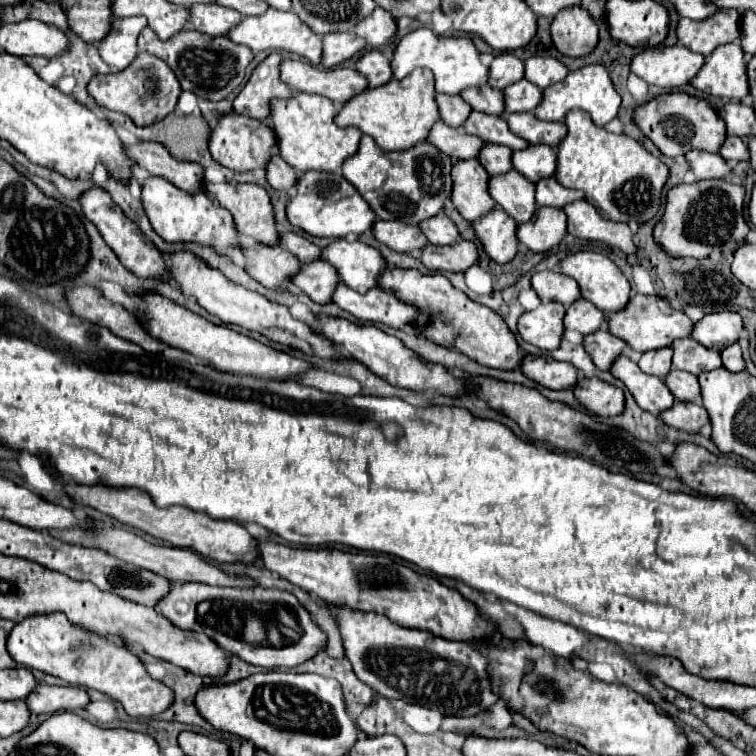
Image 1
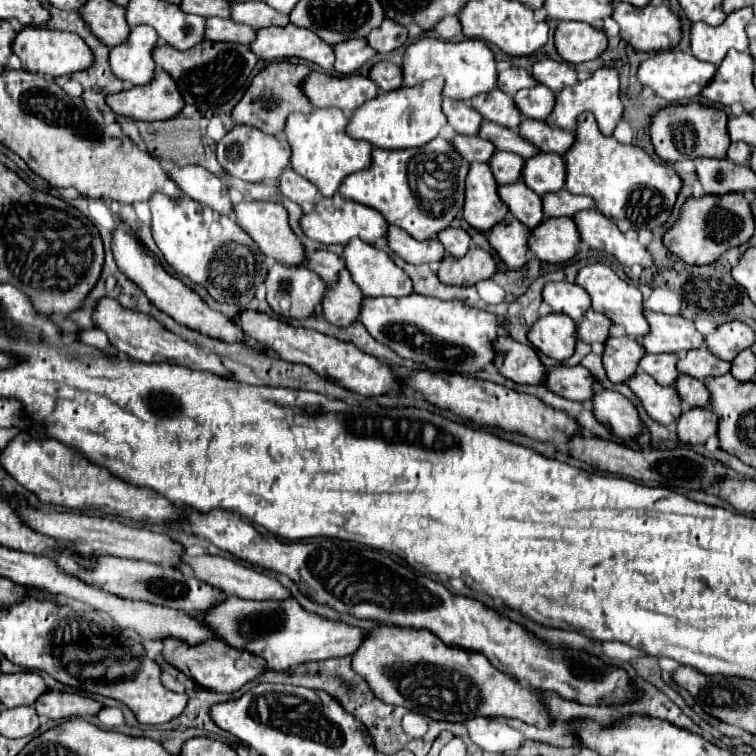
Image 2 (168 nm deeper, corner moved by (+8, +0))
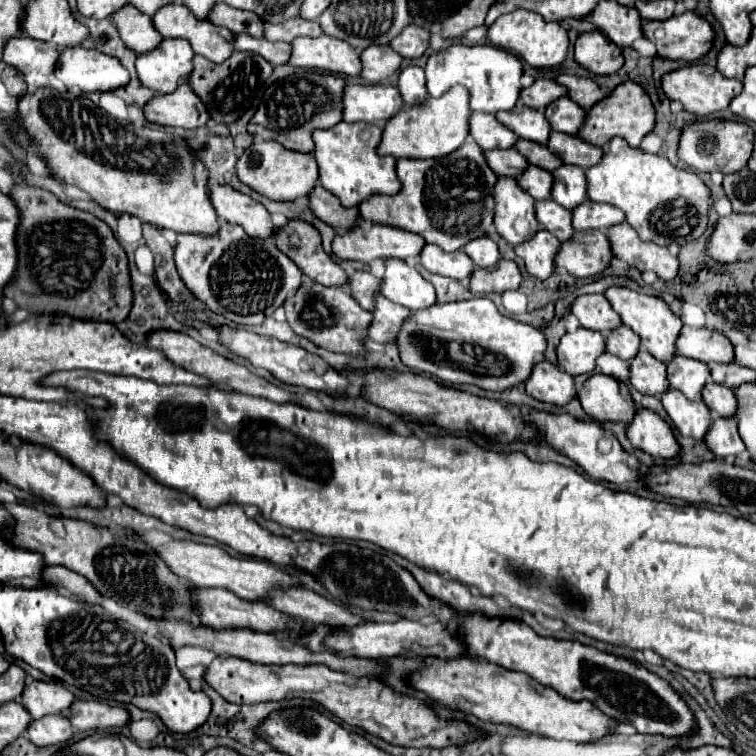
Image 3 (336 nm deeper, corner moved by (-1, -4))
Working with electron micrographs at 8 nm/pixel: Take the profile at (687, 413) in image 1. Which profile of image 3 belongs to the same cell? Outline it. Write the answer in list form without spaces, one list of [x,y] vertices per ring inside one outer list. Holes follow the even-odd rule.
[[[717,418],[713,422],[713,428],[709,428],[705,436],[705,444],[719,458],[735,458],[745,450],[745,444],[737,432],[737,420],[725,418]]]

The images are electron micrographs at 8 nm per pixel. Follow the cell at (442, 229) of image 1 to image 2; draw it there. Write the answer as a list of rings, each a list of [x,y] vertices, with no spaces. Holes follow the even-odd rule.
[[[452,226],[450,228],[444,228],[438,234],[438,240],[446,248],[446,252],[452,254],[452,256],[456,256],[456,258],[464,256],[464,252],[470,246],[470,236],[462,228],[452,228]]]

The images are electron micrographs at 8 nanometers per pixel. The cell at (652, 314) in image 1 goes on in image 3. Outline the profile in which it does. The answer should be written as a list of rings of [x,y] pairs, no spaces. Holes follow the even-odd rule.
[[[689,328],[681,330],[677,340],[677,352],[687,358],[697,358],[705,364],[731,364],[735,362],[733,344],[723,334],[709,328]]]

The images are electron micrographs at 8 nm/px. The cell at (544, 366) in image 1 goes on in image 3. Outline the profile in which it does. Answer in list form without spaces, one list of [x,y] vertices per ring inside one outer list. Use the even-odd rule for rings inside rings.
[[[593,374],[579,390],[583,410],[597,422],[629,424],[635,416],[635,402],[629,386],[613,376]]]

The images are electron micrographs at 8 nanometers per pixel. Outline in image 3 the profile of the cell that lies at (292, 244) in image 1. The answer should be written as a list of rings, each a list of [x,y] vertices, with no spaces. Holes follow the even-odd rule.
[[[355,272],[349,278],[349,294],[355,296],[355,300],[365,310],[375,310],[375,294],[381,292],[381,282],[371,272]]]

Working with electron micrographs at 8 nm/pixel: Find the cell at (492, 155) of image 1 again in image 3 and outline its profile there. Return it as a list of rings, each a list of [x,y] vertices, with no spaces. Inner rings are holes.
[[[529,166],[519,178],[517,184],[531,194],[535,200],[551,200],[551,188],[553,188],[553,176],[551,172],[545,172],[541,168]]]

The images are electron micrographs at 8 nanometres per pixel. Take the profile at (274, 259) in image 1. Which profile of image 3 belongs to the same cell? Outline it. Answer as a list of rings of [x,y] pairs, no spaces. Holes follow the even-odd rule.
[[[303,276],[303,284],[295,296],[285,302],[287,322],[295,334],[311,340],[315,346],[325,348],[337,354],[353,354],[365,358],[365,340],[369,324],[373,322],[373,314],[363,310],[357,300],[345,288],[325,288]]]

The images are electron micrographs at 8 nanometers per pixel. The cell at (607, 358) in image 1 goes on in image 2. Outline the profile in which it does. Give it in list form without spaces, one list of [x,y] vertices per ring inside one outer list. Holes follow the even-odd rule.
[[[612,322],[610,336],[604,342],[602,366],[610,382],[626,382],[628,376],[636,372],[640,358],[644,356],[644,348],[625,333],[622,326]]]

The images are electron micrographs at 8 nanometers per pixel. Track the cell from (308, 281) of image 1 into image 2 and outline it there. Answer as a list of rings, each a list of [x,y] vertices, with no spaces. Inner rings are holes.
[[[342,270],[338,280],[328,284],[322,296],[322,316],[334,326],[348,326],[358,318],[362,298],[362,292],[352,284],[352,278],[348,276],[348,270]]]

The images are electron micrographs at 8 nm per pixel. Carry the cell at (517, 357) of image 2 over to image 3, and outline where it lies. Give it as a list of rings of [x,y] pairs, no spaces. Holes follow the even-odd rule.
[[[541,362],[533,368],[533,376],[525,382],[525,392],[539,402],[555,406],[565,406],[577,396],[573,376],[549,362]]]

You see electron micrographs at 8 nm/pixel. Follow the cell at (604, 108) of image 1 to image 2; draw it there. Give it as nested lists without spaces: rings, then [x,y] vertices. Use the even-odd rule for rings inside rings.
[[[598,68],[588,80],[580,80],[574,86],[566,86],[556,94],[556,104],[554,104],[554,110],[550,112],[550,116],[546,118],[546,124],[558,126],[558,128],[564,128],[564,130],[574,130],[578,114],[588,110],[596,116],[600,132],[604,136],[610,136],[616,122],[622,118],[622,110],[624,110],[624,106],[618,98],[618,90],[620,90],[618,72],[614,68]]]

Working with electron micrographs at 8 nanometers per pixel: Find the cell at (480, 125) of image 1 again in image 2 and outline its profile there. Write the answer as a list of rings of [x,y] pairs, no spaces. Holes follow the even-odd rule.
[[[482,120],[478,136],[484,140],[490,140],[496,146],[496,150],[508,150],[522,158],[532,158],[534,154],[538,154],[538,150],[532,144],[528,144],[524,138],[520,138],[520,134],[516,130],[504,128],[490,120]]]

